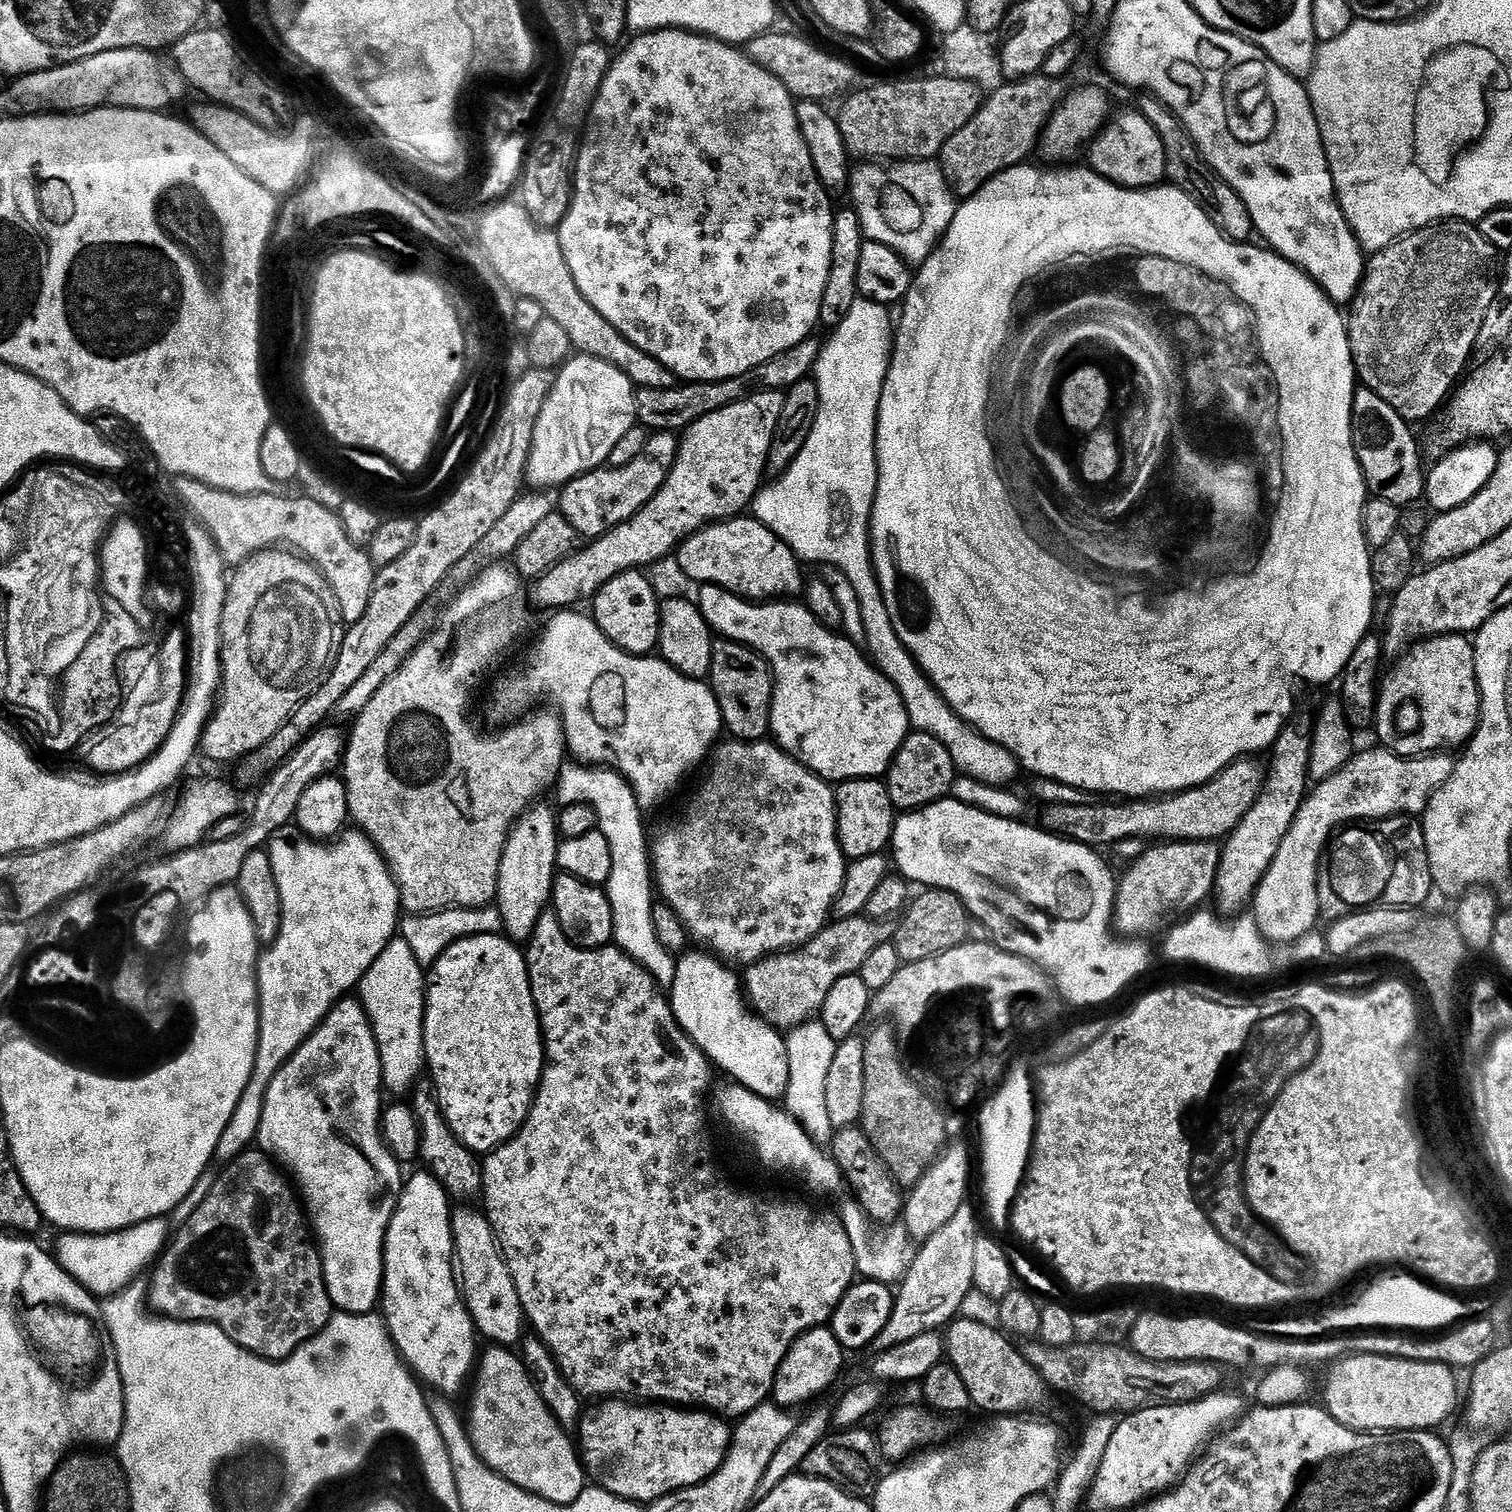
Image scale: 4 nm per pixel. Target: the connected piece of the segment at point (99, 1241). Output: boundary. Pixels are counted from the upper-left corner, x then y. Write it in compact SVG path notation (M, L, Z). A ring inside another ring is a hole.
M151 1223L138 1224L135 1228L124 1228L106 1236L91 1237L87 1232L70 1232L61 1235L54 1247L56 1261L63 1266L82 1287L100 1298L108 1298L129 1287L144 1264L152 1256Z

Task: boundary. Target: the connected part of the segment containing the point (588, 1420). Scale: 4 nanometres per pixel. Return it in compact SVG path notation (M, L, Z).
M608 1398L580 1421L578 1448L587 1475L597 1485L623 1500L651 1502L661 1500L679 1488L689 1488L713 1476L722 1466L732 1445L731 1427L723 1424L719 1415L708 1410L689 1410L684 1406L657 1406L652 1402L629 1402L624 1398Z

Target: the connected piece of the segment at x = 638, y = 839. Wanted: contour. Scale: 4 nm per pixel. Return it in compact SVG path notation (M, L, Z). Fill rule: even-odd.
M572 762L560 769L558 777L558 789L560 788L561 805L588 804L596 811L596 823L598 831L610 842L610 858L612 869L606 885L608 901L612 907L612 921L614 922L614 940L620 949L637 960L647 972L650 973L656 983L661 986L671 986L676 977L677 957L663 948L655 933L652 921L652 892L654 896L654 873L650 859L650 836L644 833L644 816L640 806L640 797L625 776L607 766L585 766L580 762Z

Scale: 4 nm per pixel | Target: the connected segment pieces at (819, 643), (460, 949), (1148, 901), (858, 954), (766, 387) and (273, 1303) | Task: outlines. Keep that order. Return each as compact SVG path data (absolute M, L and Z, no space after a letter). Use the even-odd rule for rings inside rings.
M705 584L699 591L698 607L713 633L760 653L772 669L774 691L770 732L773 737L776 735L774 740L779 747L829 782L880 778L887 773L910 731L907 708L895 685L863 651L860 653L850 641L835 636L832 633L835 631L821 624L803 603L753 602L716 584Z
M498 934L494 940L468 936L452 944L449 946L452 952L445 950L448 956L442 953L438 958L440 968L434 964L430 969L436 973L436 980L429 976L426 980L424 1024L432 1024L432 1020L436 1020L436 1032L432 1032L432 1036L440 1036L440 1048L424 1044L424 1059L436 1060L436 1064L440 1064L440 1056L436 1056L436 1052L448 1052L448 1056L444 1056L444 1064L452 1064L452 1072L440 1072L440 1068L436 1068L430 1080L432 1084L440 1080L434 1091L440 1108L448 1108L444 1117L452 1133L477 1154L487 1154L511 1140L528 1121L530 1102L536 1099L546 1063L540 1011L536 1009L535 1002L530 1001L520 1016L520 1000L516 1000L516 992L520 992L520 988L508 988L508 968L504 968L504 964L512 960L512 952L508 952L508 942L504 944L507 939L504 934ZM444 960L448 960L452 968L444 968ZM516 1024L524 1025L524 1036L520 1036L520 1040L516 1040Z
M1160 842L1157 848L1141 851L1135 857L1132 869L1123 873L1126 882L1118 882L1122 894L1116 894L1116 911L1114 913L1114 926L1122 926L1122 934L1128 938L1138 938L1138 930L1146 930L1150 934L1150 924L1158 918L1158 914L1174 902L1178 896L1182 896L1192 884L1198 884L1200 876L1204 882L1204 888L1216 887L1216 876L1220 872L1222 863L1222 848L1216 842Z
M864 914L838 920L829 923L828 927L824 928L803 948L765 956L764 959L751 965L745 971L748 973L743 973L742 988L746 993L747 1003L750 1005L751 1011L761 1020L765 1020L767 1024L772 1025L777 1030L793 1030L801 1024L819 1017L824 1011L824 1003L828 1000L834 982L838 982L838 978L843 976L859 973L860 967L866 962L866 958L870 958L870 954L874 954L874 950L878 950L878 946L889 943L894 936L894 928L891 923L869 920Z
M809 338L798 342L798 346L762 362L762 366L750 370L744 376L714 382L694 380L681 383L675 388L640 388L636 392L636 419L653 433L679 433L698 422L698 418L706 418L706 414L714 414L726 406L734 406L734 402L749 399L757 390L784 392L793 388L795 384L804 384L807 376L809 379L816 371L821 349L821 341Z
M229 1163L227 1167L223 1169L221 1176L217 1178L216 1185L210 1190L207 1189L202 1206L198 1206L198 1210L194 1210L192 1217L179 1225L180 1233L177 1234L176 1241L173 1242L168 1253L165 1254L160 1262L161 1268L169 1270L170 1276L166 1277L165 1280L161 1282L160 1288L156 1288L153 1292L150 1292L150 1304L153 1309L156 1307L157 1310L160 1311L157 1313L174 1320L191 1320L195 1322L217 1324L217 1326L227 1333L232 1340L236 1341L240 1348L245 1348L247 1352L260 1357L261 1360L279 1362L294 1355L307 1340L314 1338L332 1321L334 1305L328 1293L328 1288L324 1284L324 1261L318 1251L317 1241L310 1231L310 1224L306 1219L305 1209L302 1207L301 1201L294 1191L293 1185L289 1183L287 1179L278 1180L278 1182L282 1182L284 1194L278 1196L278 1198L270 1198L270 1196L264 1196L264 1194L262 1194L262 1180L256 1180L256 1178L254 1178L254 1180L250 1178L250 1182L260 1184L260 1186L250 1186L250 1188L252 1188L252 1194L248 1194L248 1186L246 1186L246 1184L240 1186L242 1190L238 1190L238 1182L236 1182L236 1178L234 1178L234 1172L236 1172L236 1168L232 1163Z

